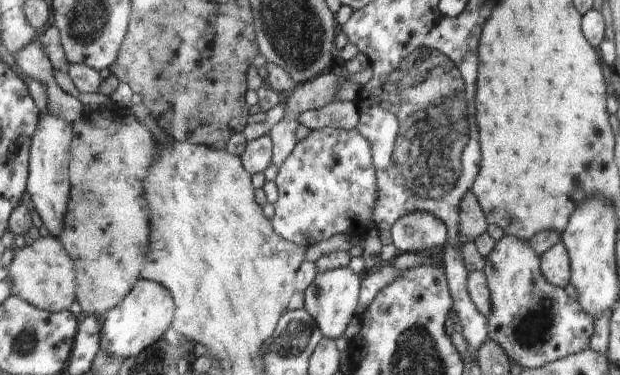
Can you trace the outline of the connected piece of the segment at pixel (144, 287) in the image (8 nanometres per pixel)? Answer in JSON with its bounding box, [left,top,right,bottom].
[97,278,173,358]

